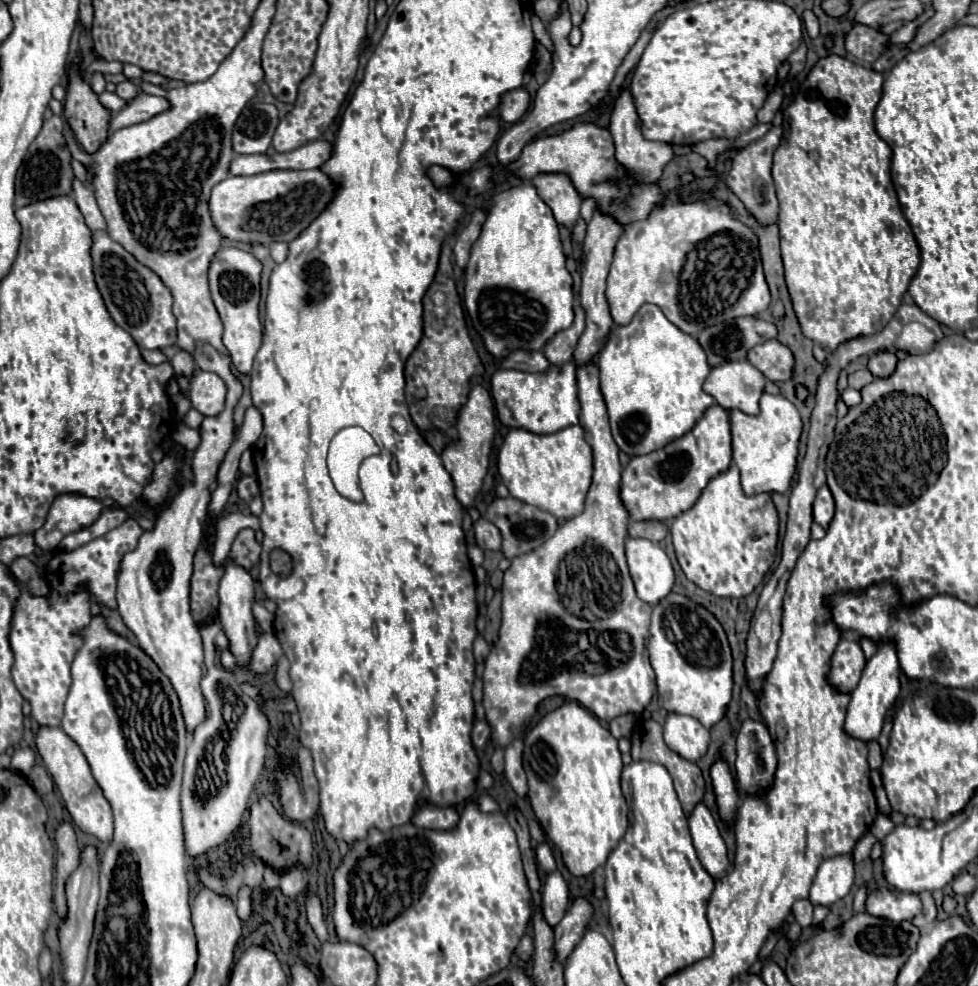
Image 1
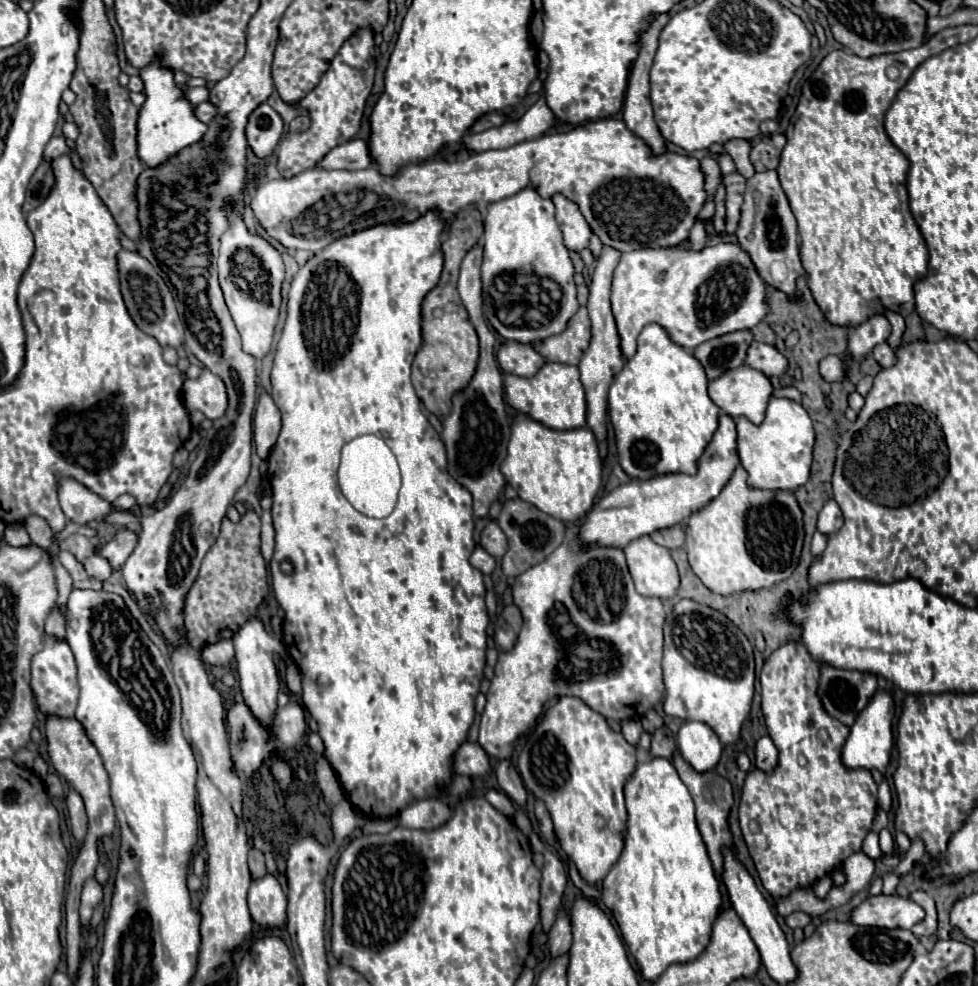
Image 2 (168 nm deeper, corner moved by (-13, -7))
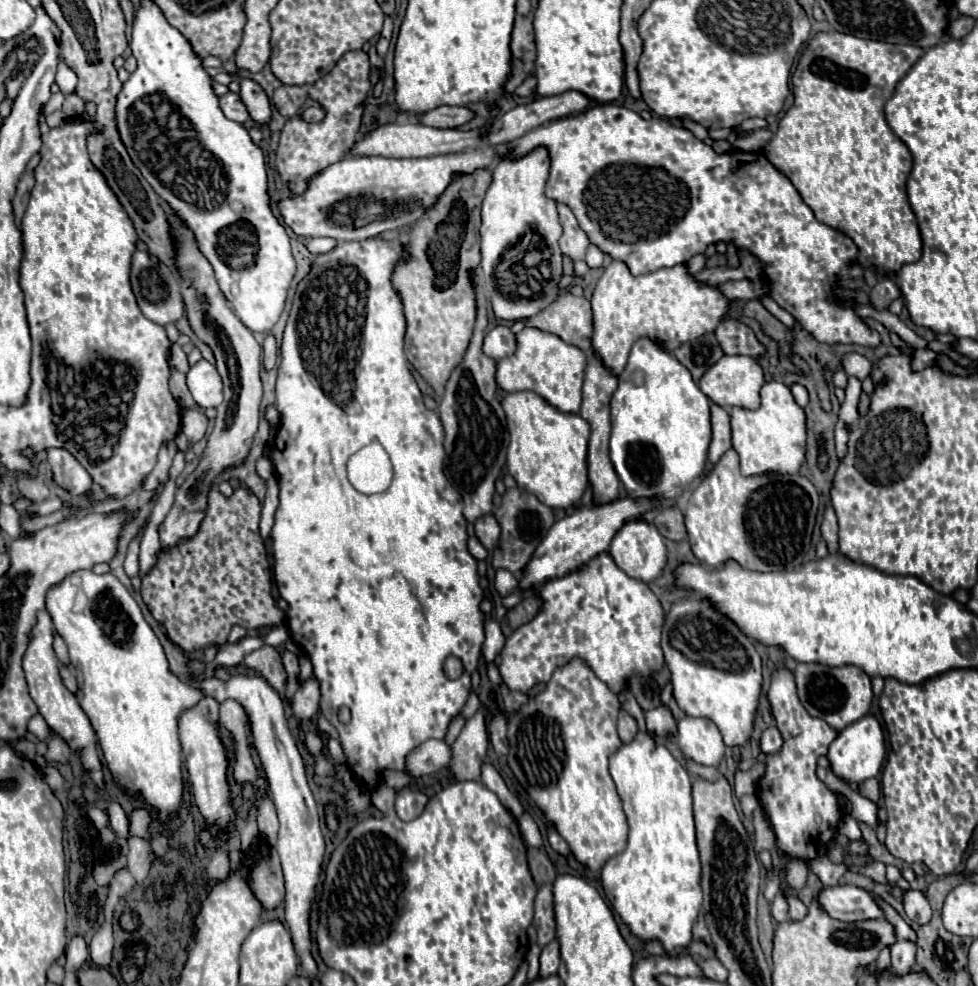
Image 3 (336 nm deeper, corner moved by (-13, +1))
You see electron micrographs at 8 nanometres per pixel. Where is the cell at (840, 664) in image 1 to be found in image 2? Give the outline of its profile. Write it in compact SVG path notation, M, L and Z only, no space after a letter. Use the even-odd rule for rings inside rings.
M824 664L818 696L832 718L844 722L846 726L852 726L856 716L874 696L876 688L876 676L870 672L842 670Z

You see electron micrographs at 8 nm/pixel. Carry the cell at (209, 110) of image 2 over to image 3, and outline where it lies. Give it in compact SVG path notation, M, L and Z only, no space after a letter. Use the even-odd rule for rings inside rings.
M228 92L224 96L220 96L220 108L222 112L226 114L226 118L230 120L236 120L236 122L246 122L250 118L240 94L234 94L234 92Z

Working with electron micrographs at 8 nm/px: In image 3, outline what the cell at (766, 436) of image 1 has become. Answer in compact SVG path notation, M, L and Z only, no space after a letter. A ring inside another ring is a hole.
M766 382L760 390L760 406L756 410L732 408L732 448L740 456L740 470L744 476L778 472L796 474L804 462L806 450L806 418L804 410L794 402L790 388L780 382Z

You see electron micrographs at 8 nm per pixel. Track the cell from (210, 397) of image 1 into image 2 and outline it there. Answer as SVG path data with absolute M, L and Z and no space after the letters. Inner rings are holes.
M206 368L196 380L186 378L182 396L184 396L184 406L188 410L200 410L210 420L222 418L226 412L226 404L228 404L226 386L218 376L214 376Z

